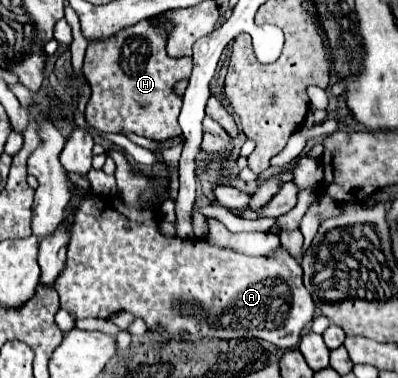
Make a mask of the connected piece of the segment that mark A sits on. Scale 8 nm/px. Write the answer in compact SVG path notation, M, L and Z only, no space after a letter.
M153 178L153 184L141 194L141 200L139 204L135 206L129 206L119 194L115 196L103 196L103 194L89 194L87 198L83 198L77 206L73 204L67 204L67 208L77 208L75 214L73 214L73 224L69 226L69 244L67 244L67 264L65 264L65 270L59 274L57 282L55 282L55 288L57 288L57 294L59 294L59 302L61 302L61 308L67 310L69 314L73 314L75 318L109 318L113 316L115 312L129 312L133 314L135 318L141 318L145 320L147 328L153 330L153 326L161 326L161 334L157 336L157 346L163 348L167 342L179 338L181 332L187 332L191 336L199 336L199 338L261 338L261 340L267 340L283 350L289 350L289 348L295 348L301 340L301 330L313 320L313 312L315 312L315 304L313 304L313 298L311 294L307 292L307 288L303 286L303 270L299 266L299 262L281 246L281 250L277 250L277 254L267 254L267 256L247 256L247 254L241 254L241 252L235 252L235 250L225 250L221 246L209 246L209 242L205 242L203 238L179 238L179 236L165 236L161 230L159 230L159 214L157 210L153 210L151 206L151 200L155 196L161 196L157 194L157 188L163 188L167 190L169 186L169 180L167 178Z

